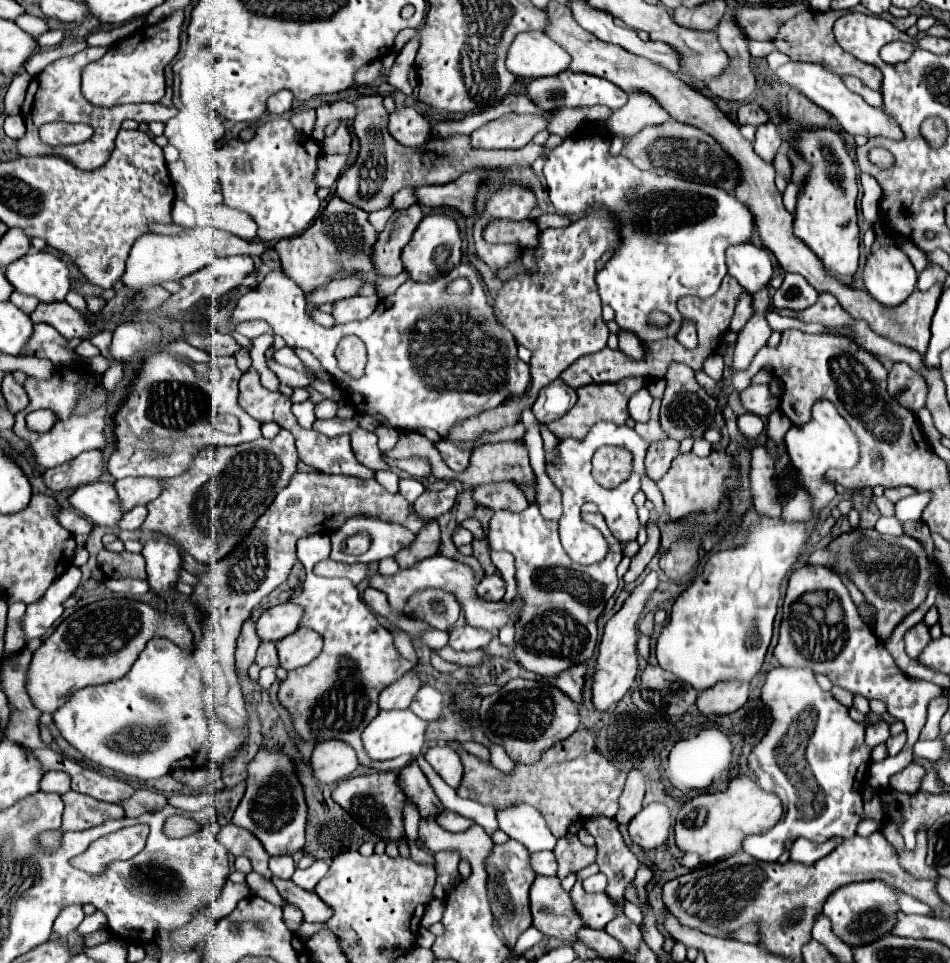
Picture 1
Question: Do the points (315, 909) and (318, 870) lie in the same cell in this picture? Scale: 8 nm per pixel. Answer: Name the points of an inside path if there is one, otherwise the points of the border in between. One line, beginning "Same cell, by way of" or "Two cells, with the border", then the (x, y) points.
Two cells, with the border (291, 879), (295, 884), (297, 884), (297, 886), (300, 886), (301, 888), (304, 888), (308, 891), (314, 891)

